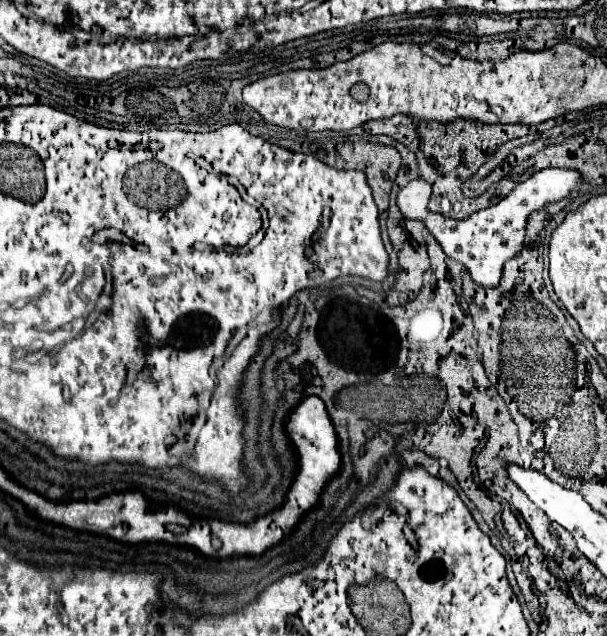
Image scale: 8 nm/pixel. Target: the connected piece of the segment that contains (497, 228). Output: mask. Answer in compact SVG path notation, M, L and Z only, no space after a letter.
M546 168L536 172L526 182L520 182L506 198L502 198L498 204L484 208L480 212L470 214L464 220L446 218L442 214L434 214L428 210L428 198L430 198L430 186L424 180L414 180L398 194L398 206L404 218L420 220L424 226L432 232L432 236L442 246L444 254L456 262L460 262L472 276L472 280L478 286L484 288L496 288L502 280L502 268L508 260L512 260L522 248L526 238L526 224L532 212L538 212L546 208L548 204L560 202L568 198L572 192L580 190L584 184L582 172L570 170L570 168Z

